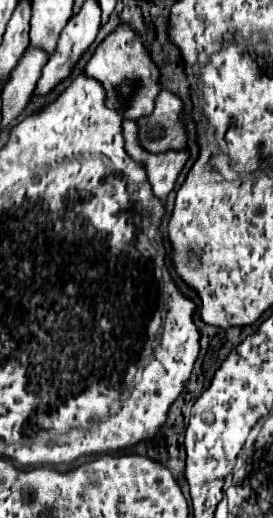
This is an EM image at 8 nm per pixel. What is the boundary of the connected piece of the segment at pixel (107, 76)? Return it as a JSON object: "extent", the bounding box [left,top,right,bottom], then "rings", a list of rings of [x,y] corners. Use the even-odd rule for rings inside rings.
{"extent":[86,22,162,120],"rings":[[[122,22],[116,26],[116,30],[112,34],[108,34],[98,46],[96,46],[96,52],[94,56],[90,58],[90,62],[86,64],[86,74],[100,80],[104,84],[104,88],[108,90],[108,106],[110,108],[118,108],[118,104],[122,104],[118,100],[116,94],[112,94],[112,90],[118,88],[118,84],[124,80],[124,78],[134,78],[138,80],[140,88],[138,88],[138,94],[134,94],[130,106],[128,106],[128,112],[126,112],[126,118],[130,120],[138,120],[146,114],[152,114],[154,110],[154,100],[156,96],[162,92],[162,84],[160,84],[160,70],[158,66],[152,62],[152,58],[148,58],[148,50],[144,50],[144,42],[140,42],[140,36],[132,30],[132,26],[128,22]]]}

